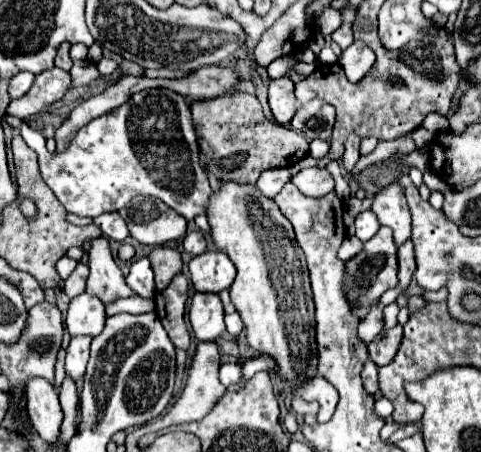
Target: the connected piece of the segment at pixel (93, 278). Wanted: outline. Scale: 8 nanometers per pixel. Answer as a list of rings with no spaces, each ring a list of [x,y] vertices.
[[[104,237],[92,241],[88,255],[90,255],[90,261],[88,261],[90,277],[88,277],[86,293],[90,293],[92,297],[98,297],[104,305],[110,305],[116,299],[134,295],[126,285],[120,267],[114,263],[108,241]]]

